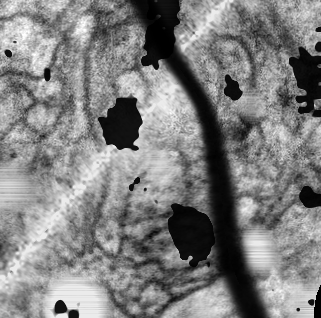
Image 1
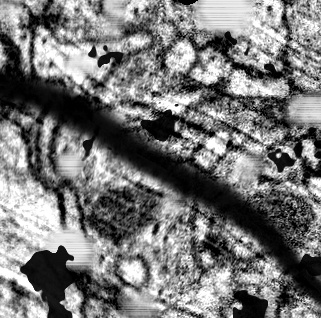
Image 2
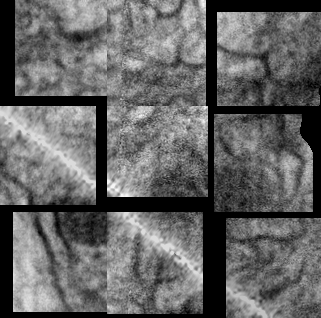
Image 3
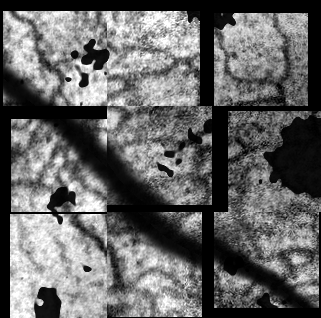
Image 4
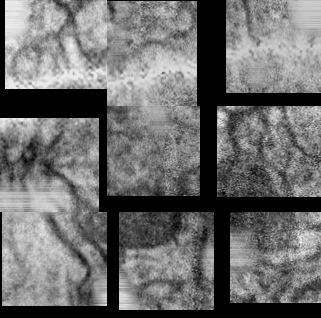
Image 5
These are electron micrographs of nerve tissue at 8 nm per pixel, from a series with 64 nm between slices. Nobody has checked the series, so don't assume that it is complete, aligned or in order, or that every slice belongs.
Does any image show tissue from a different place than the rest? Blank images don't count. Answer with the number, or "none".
none

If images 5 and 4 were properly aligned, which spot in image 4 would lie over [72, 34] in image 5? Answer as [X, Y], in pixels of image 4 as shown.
[62, 94]

